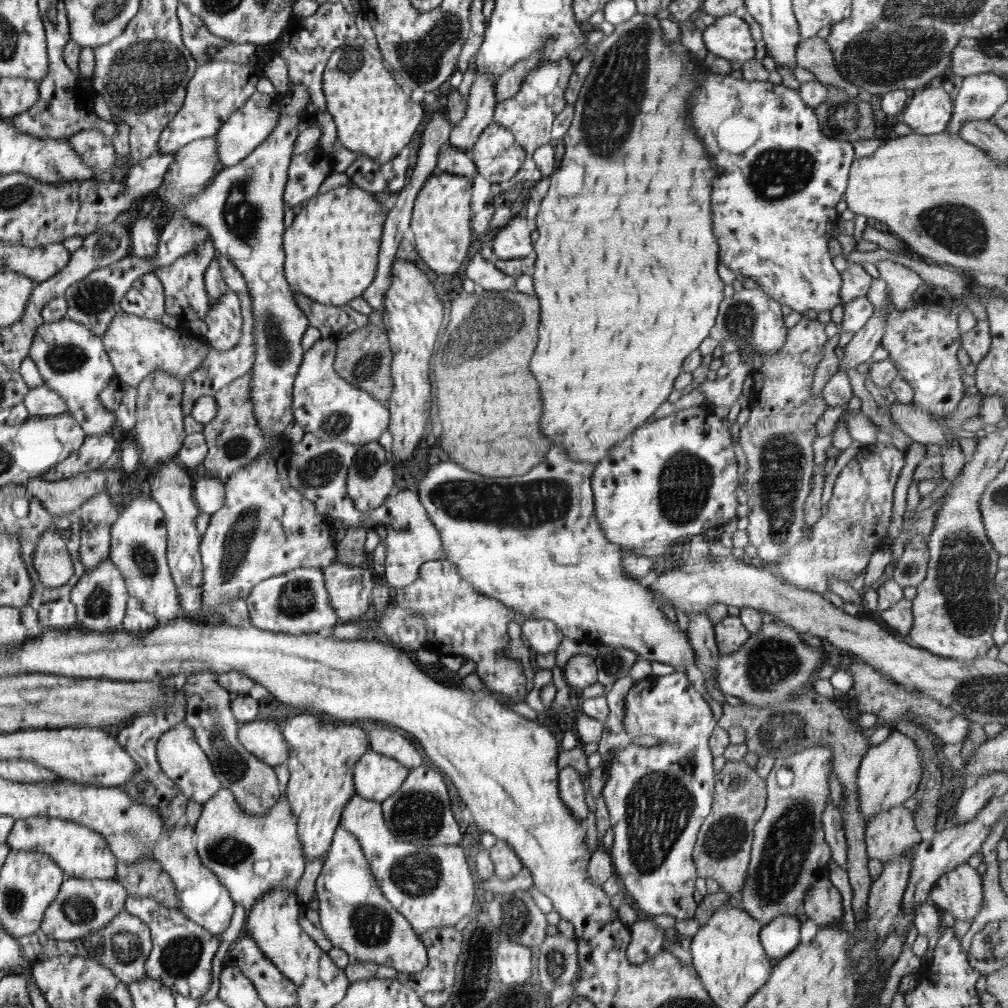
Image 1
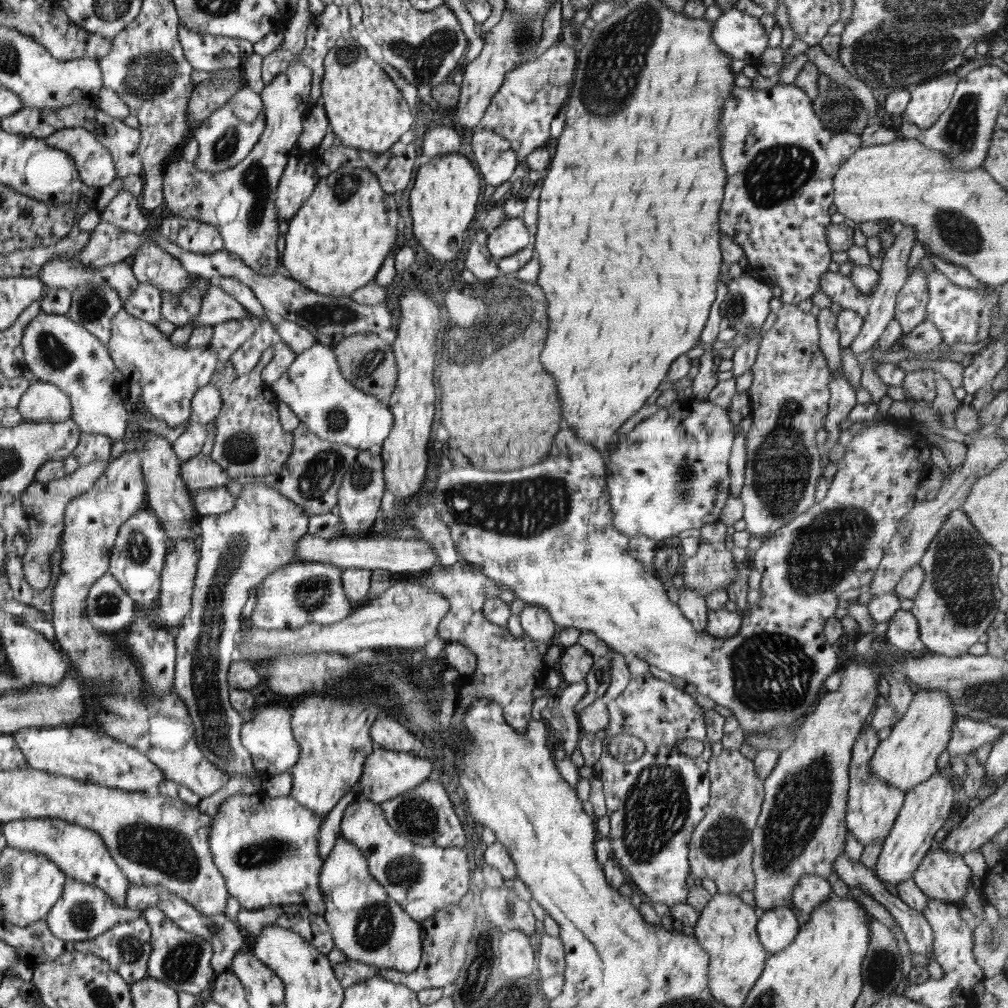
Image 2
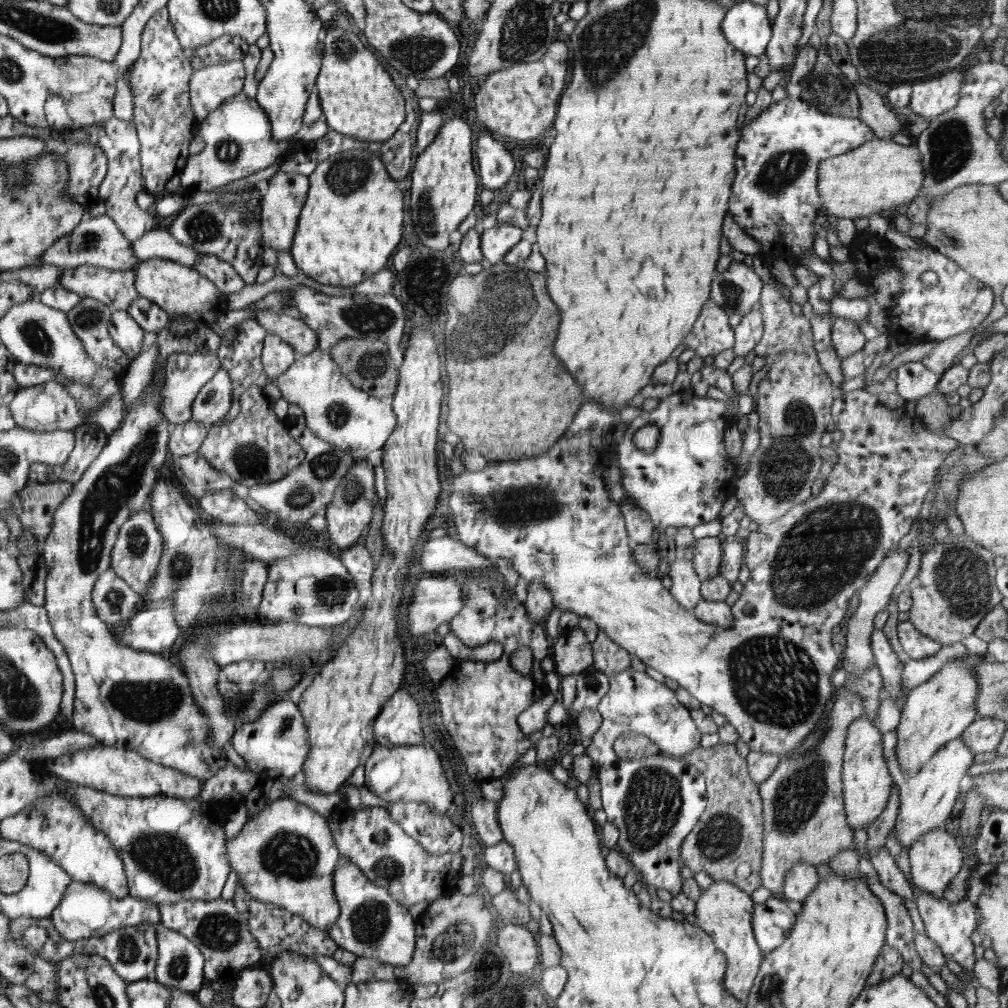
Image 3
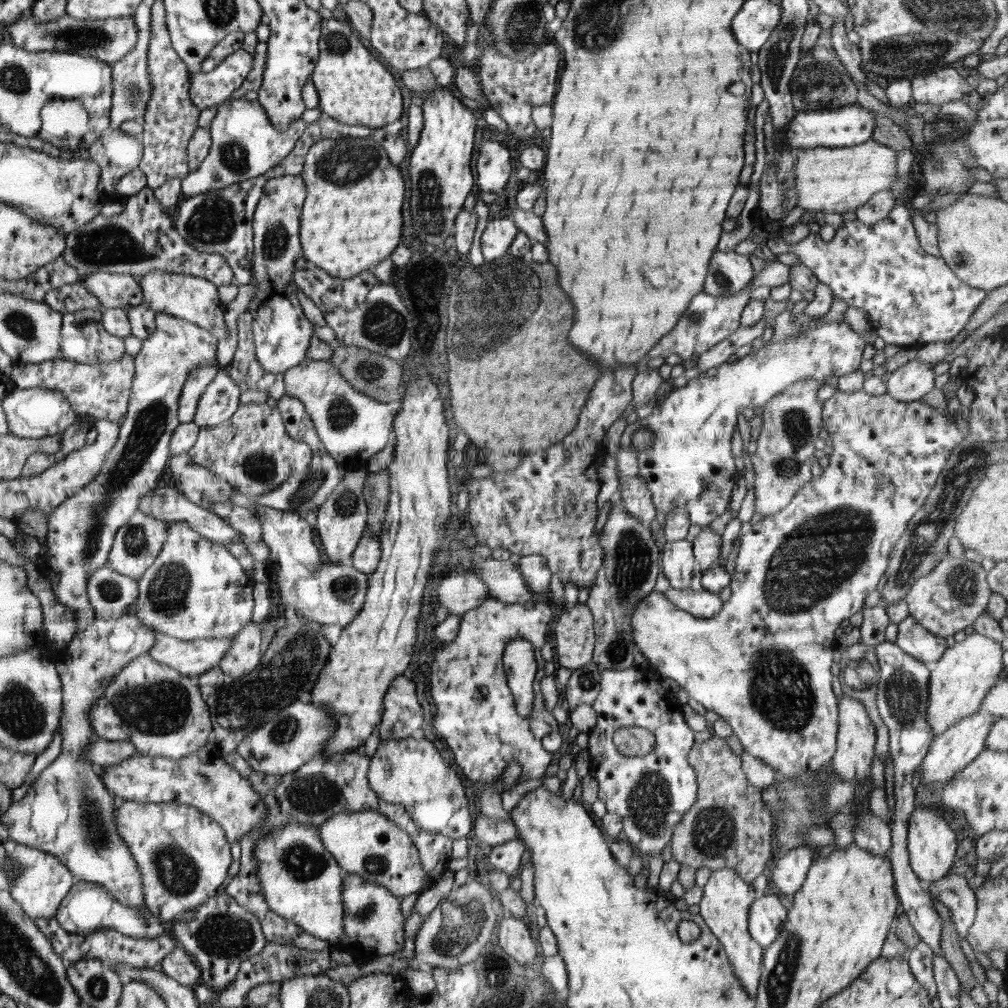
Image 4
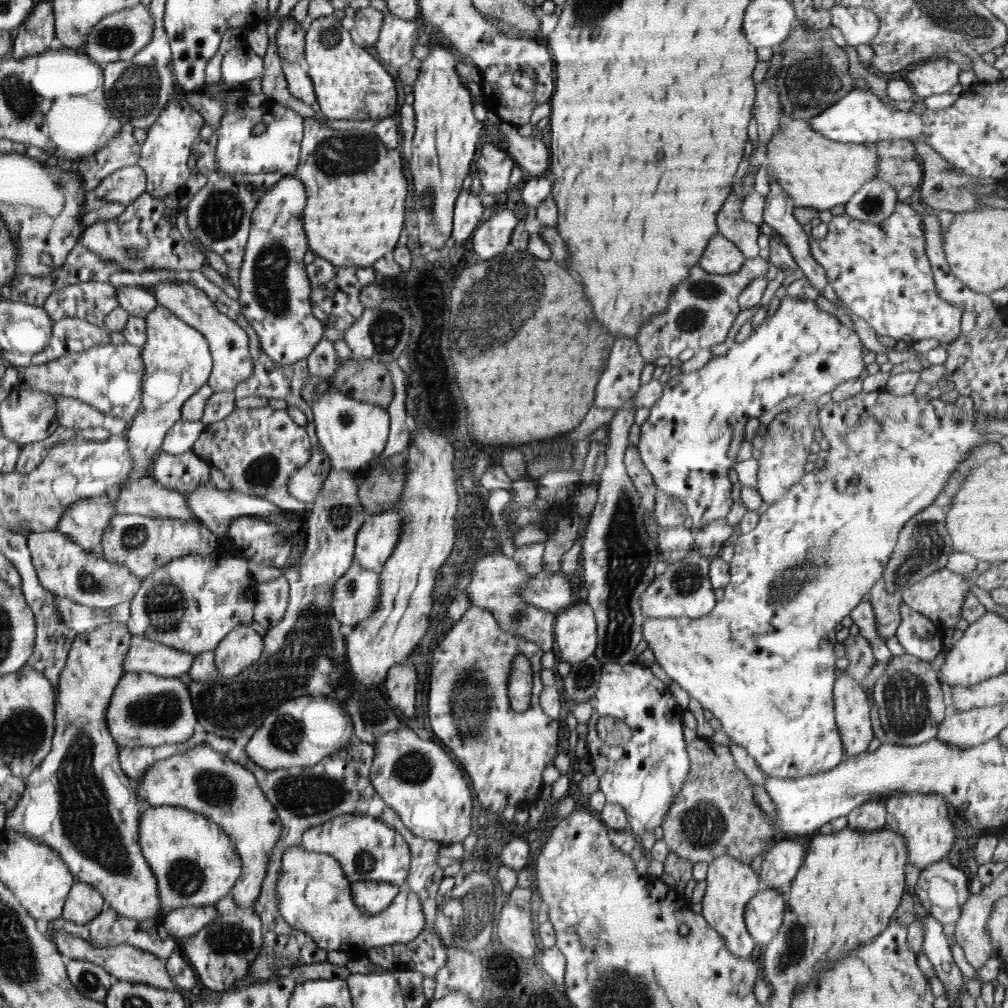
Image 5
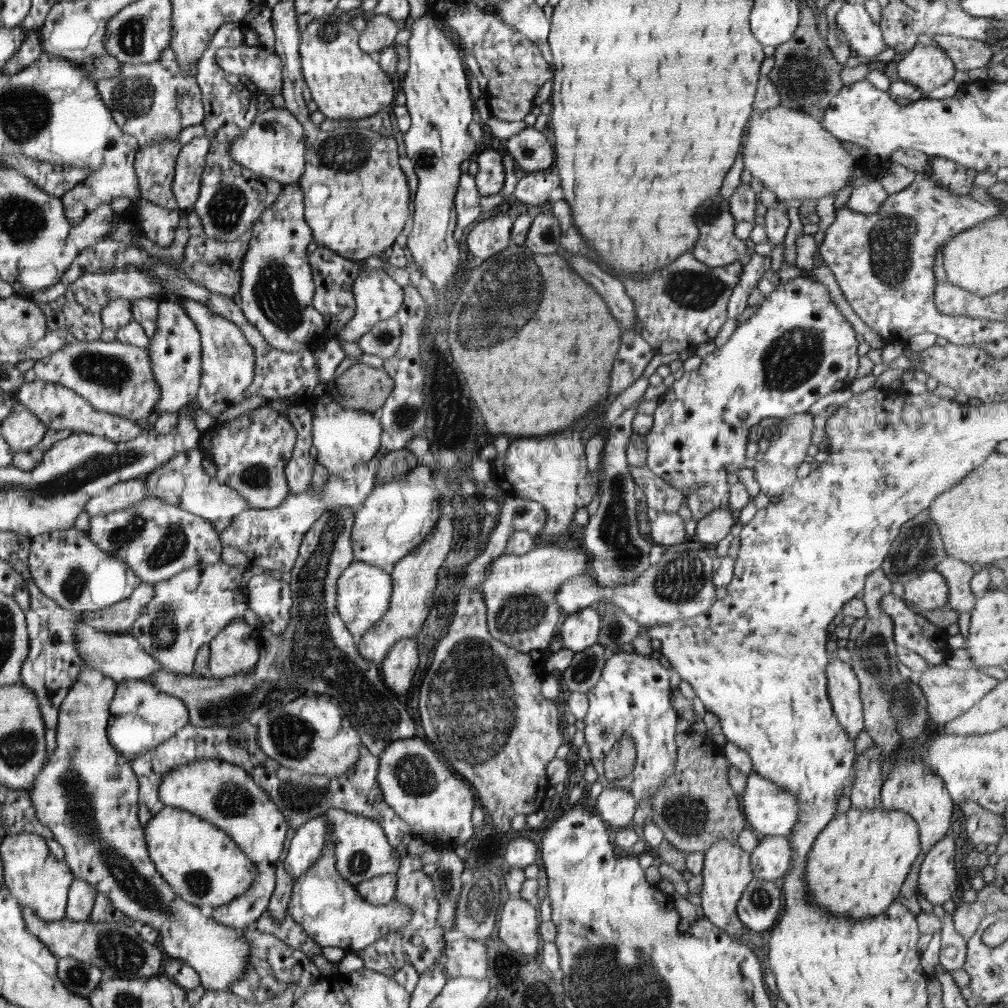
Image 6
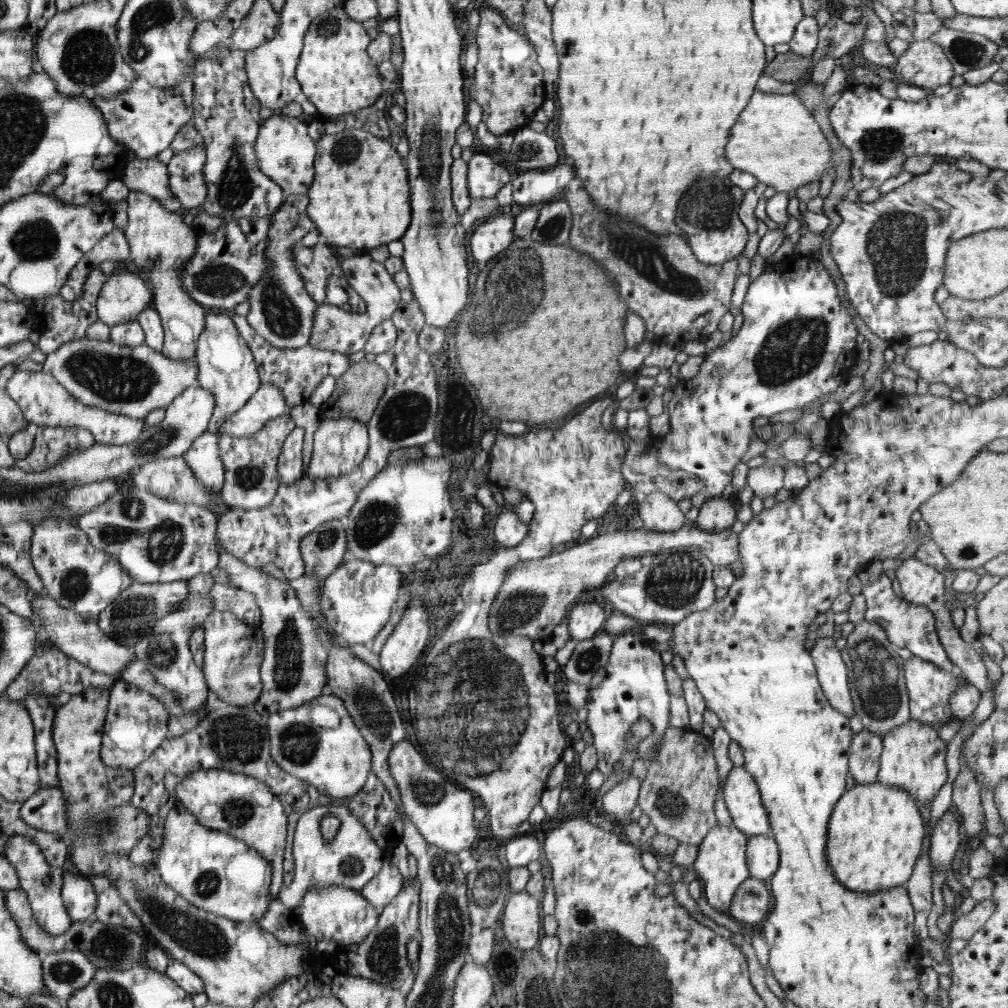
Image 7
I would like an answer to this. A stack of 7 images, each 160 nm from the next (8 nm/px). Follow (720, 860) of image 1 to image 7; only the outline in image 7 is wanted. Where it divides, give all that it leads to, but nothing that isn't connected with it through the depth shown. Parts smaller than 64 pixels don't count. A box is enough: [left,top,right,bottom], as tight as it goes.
[637,726,721,846]

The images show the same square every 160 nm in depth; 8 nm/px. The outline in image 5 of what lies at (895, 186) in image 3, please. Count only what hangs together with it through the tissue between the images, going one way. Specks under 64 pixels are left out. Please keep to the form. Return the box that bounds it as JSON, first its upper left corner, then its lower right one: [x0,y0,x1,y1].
[765,119,880,212]

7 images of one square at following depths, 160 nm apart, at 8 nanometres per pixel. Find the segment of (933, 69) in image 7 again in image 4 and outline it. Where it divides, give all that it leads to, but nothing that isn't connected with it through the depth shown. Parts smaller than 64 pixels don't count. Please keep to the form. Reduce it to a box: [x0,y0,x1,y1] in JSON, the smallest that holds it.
[911,66,970,106]

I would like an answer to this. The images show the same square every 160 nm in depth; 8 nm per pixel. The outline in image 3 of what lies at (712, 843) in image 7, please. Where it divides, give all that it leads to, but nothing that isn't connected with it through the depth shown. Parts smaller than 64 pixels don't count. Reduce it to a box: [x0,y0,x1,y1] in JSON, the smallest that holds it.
[694,880,766,1002]

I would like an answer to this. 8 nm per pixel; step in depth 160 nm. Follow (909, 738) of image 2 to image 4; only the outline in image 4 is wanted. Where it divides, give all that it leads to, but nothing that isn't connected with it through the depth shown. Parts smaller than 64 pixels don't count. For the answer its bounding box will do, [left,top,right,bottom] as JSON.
[926,630,1004,736]

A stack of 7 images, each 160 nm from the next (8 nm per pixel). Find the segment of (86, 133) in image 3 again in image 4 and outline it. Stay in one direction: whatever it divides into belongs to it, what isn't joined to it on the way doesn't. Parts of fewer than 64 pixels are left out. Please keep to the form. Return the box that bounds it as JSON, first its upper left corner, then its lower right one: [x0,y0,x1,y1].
[86,128,143,212]

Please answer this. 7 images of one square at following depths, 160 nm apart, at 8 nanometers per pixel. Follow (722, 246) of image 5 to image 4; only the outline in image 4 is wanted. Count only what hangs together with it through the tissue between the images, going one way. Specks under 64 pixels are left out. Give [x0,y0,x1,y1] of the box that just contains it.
[704,250,755,296]

